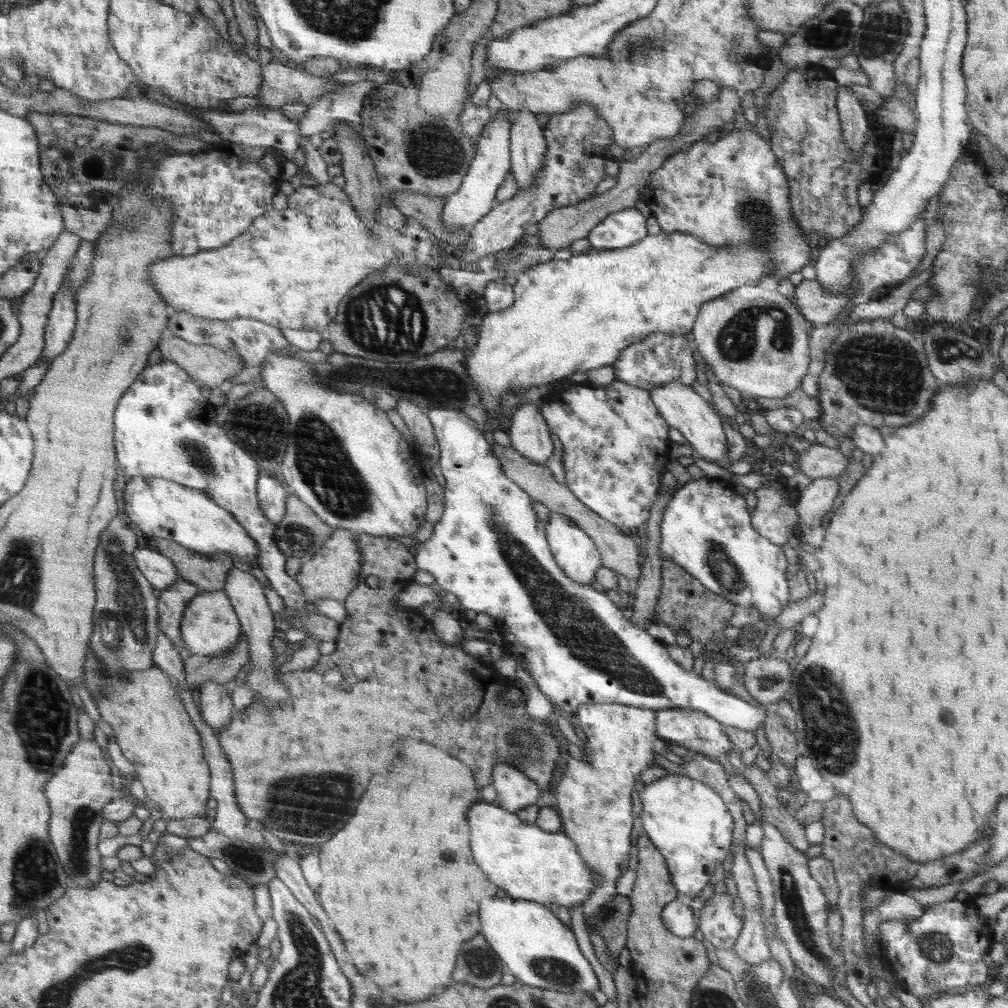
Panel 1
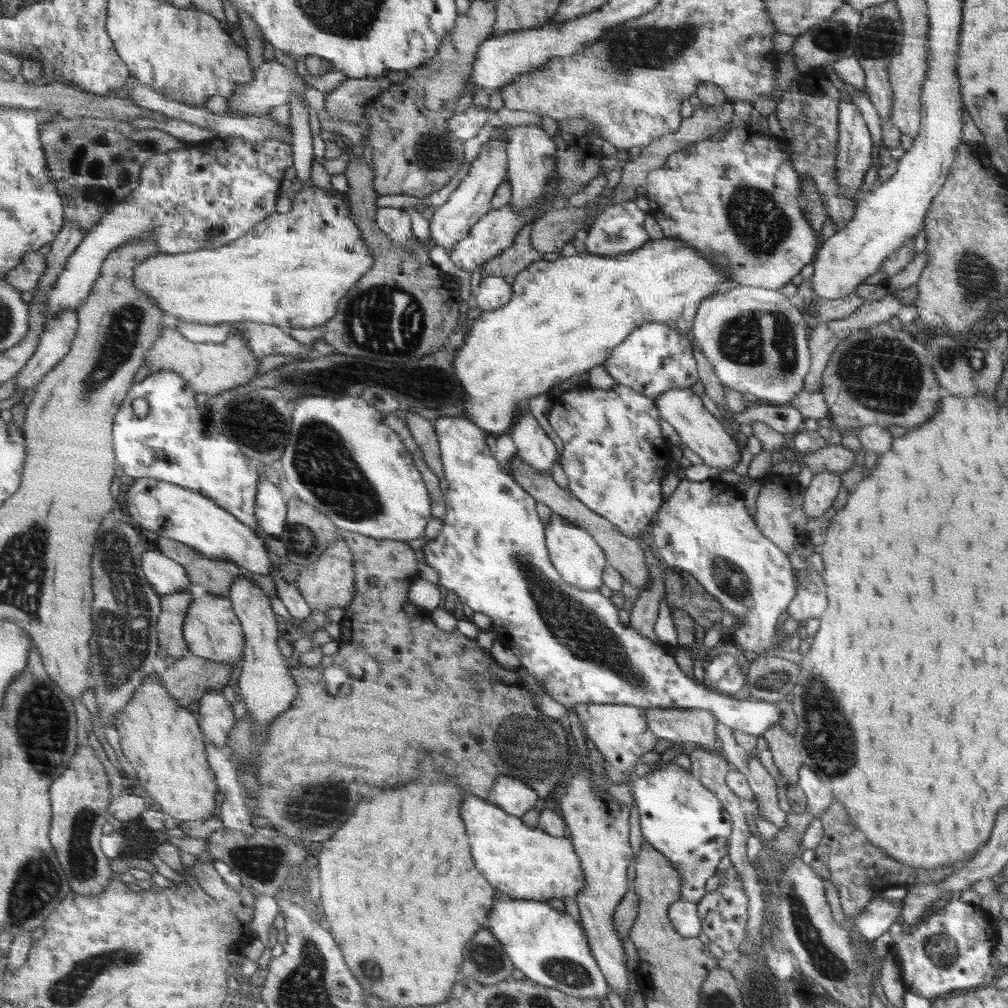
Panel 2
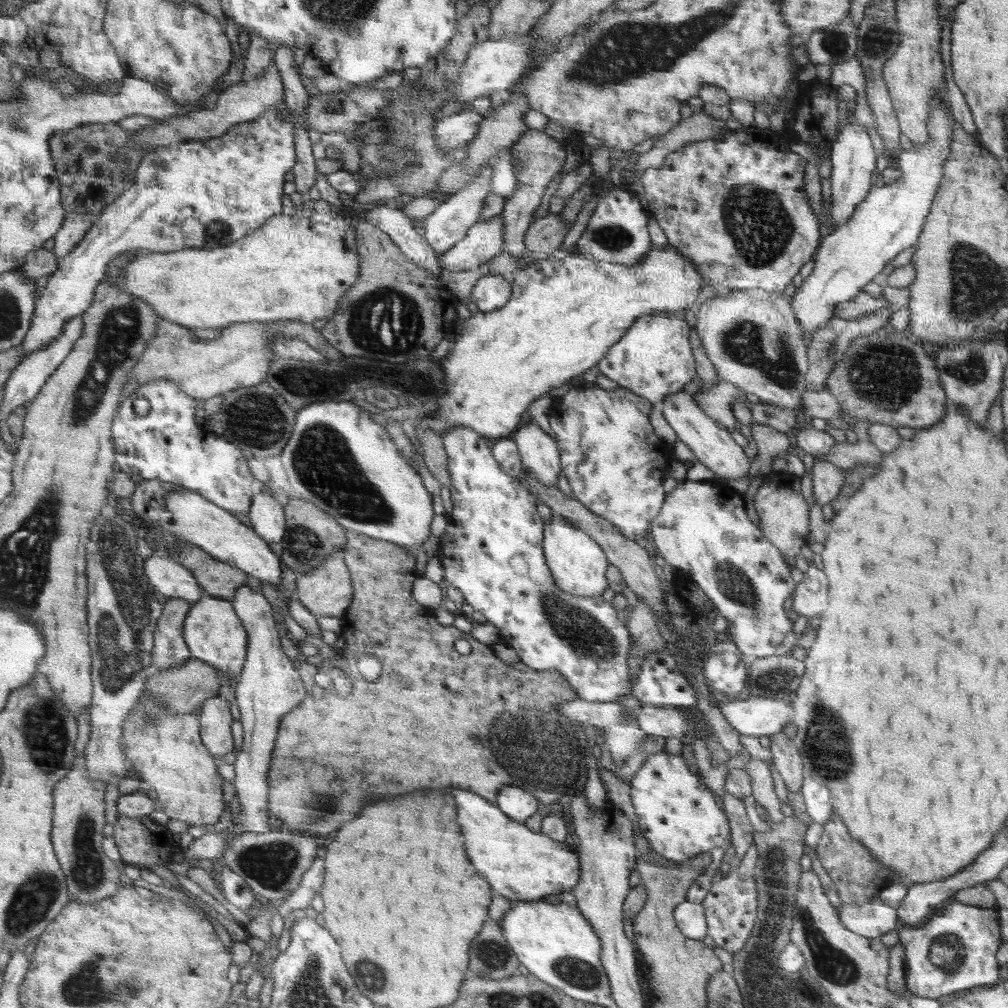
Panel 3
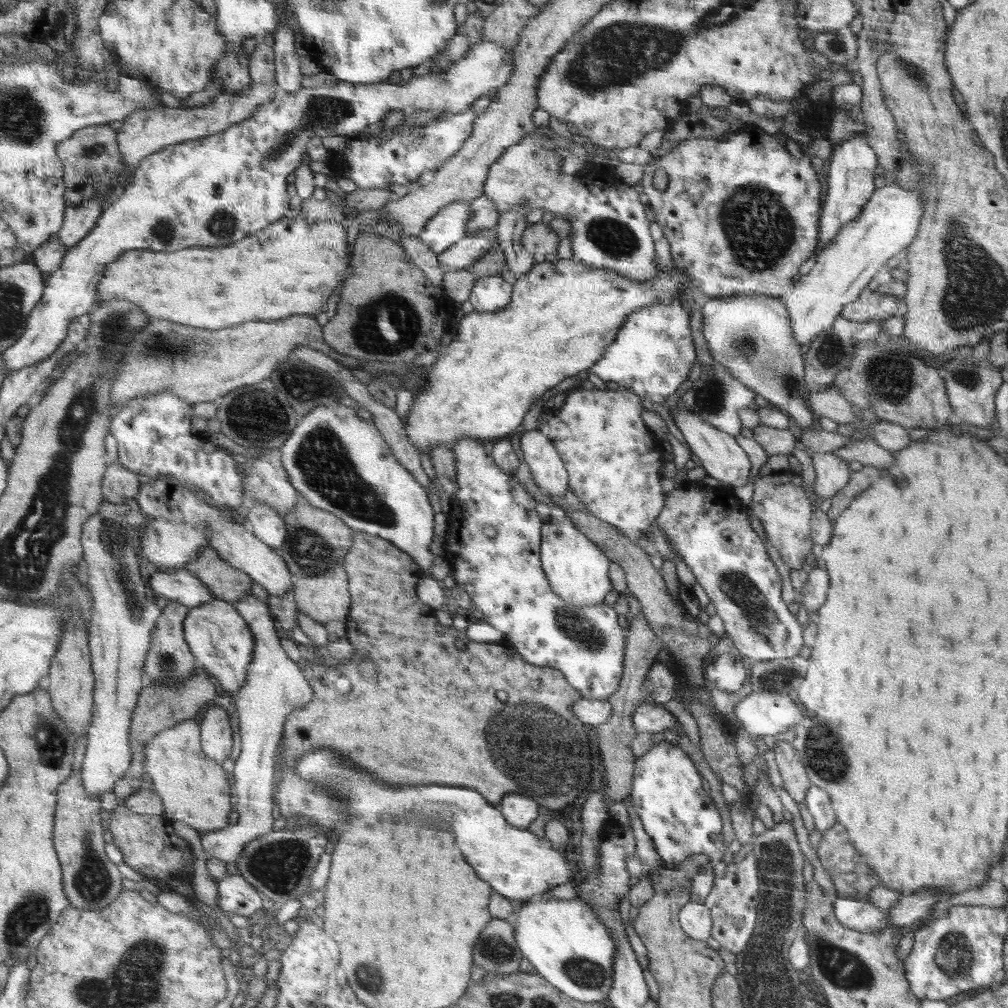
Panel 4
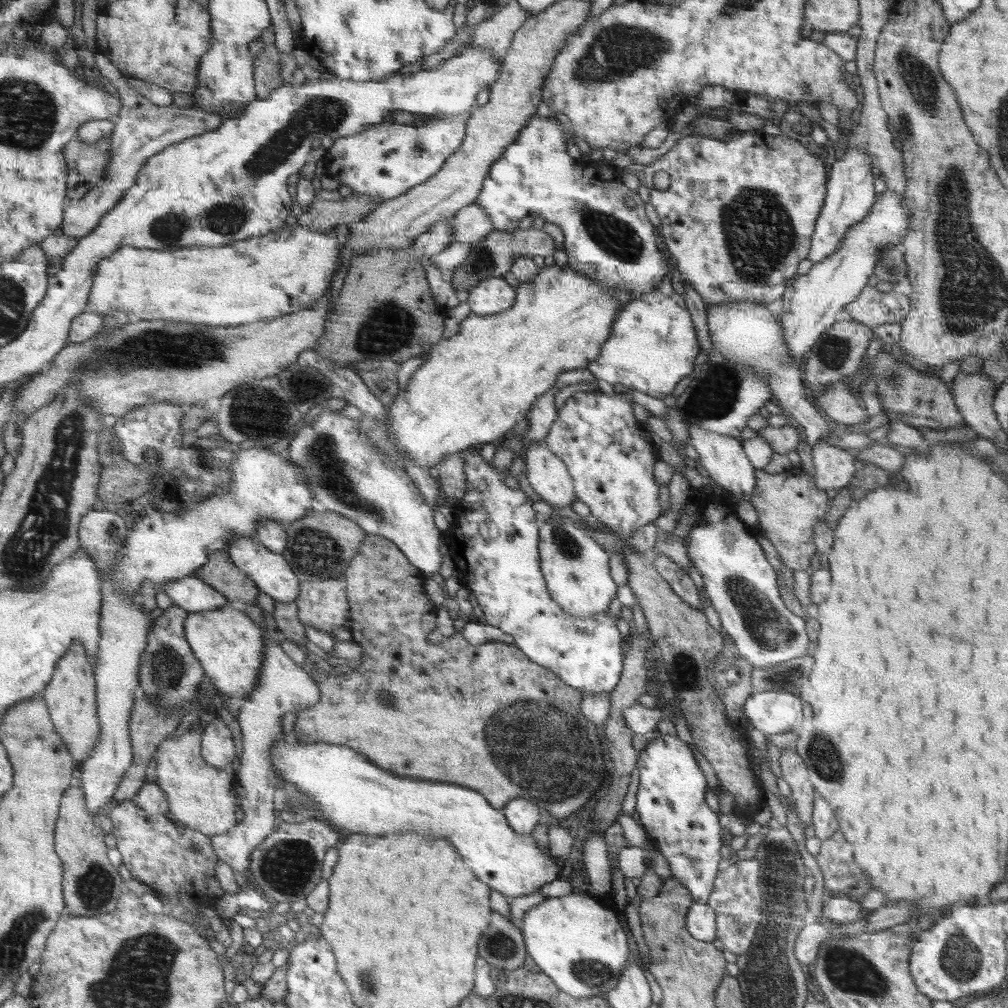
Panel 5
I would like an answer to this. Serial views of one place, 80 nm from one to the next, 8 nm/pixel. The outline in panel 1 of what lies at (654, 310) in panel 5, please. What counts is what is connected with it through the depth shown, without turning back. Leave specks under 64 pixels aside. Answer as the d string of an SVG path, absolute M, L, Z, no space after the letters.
M654 332L640 342L635 342L621 352L621 356L611 366L615 378L631 383L638 388L649 391L669 382L681 382L691 385L696 378L694 370L694 356L686 342L686 336L670 336L665 332Z

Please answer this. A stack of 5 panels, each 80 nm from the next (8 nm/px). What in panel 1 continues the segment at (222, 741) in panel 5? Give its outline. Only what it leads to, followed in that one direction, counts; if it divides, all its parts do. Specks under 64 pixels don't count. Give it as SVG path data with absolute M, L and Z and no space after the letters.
M208 682L202 686L199 709L208 726L217 734L232 722L232 702L224 683Z

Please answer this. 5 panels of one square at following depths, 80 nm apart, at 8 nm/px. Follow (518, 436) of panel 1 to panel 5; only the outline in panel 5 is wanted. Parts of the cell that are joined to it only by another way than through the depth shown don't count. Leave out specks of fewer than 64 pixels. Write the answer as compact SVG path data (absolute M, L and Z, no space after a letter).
M545 441L535 442L525 454L527 478L532 488L550 506L565 507L576 498L571 474L566 472L564 460L558 458Z

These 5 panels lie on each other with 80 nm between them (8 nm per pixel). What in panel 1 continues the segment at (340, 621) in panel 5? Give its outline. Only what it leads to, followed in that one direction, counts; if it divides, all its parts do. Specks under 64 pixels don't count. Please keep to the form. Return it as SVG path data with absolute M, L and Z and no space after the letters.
M336 529L318 552L305 557L305 563L300 567L295 580L305 592L308 603L313 604L314 601L326 599L344 603L348 596L357 589L360 573L361 551L358 550L354 532Z

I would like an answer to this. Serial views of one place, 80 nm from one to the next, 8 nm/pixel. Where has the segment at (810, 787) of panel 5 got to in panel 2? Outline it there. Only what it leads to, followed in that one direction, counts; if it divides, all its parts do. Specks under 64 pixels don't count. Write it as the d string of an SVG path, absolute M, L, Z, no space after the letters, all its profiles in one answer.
M776 723L762 734L769 744L769 750L779 772L787 784L796 783L799 779L799 768L804 764L793 736L786 732L781 723Z

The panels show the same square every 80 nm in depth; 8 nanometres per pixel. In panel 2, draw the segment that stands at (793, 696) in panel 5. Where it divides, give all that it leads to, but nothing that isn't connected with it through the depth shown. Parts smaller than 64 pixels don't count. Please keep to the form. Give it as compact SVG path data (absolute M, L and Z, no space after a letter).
M447 415L439 416L433 421L433 427L435 428L438 437L438 448L441 454L441 463L443 466L443 476L448 480L448 491L445 494L445 505L447 506L446 516L443 519L444 526L442 526L441 532L438 532L436 538L431 539L428 544L421 545L422 552L424 553L424 562L433 568L439 576L439 582L437 585L444 586L444 588L454 591L458 596L460 605L470 606L475 612L481 612L488 615L491 618L492 630L498 635L500 644L508 647L516 658L521 663L521 666L527 670L529 675L539 678L543 682L543 688L545 692L552 697L558 704L561 704L567 711L568 716L566 720L570 725L570 732L574 738L576 748L582 750L582 754L588 757L588 748L586 739L587 736L582 732L582 722L576 714L574 707L577 704L627 704L630 706L637 706L639 709L646 710L648 708L662 708L668 709L670 707L678 708L694 708L708 710L712 716L715 716L722 724L729 726L732 729L736 729L748 734L760 736L766 732L770 727L773 727L776 723L780 723L780 709L777 707L776 702L766 702L765 700L758 700L753 697L746 699L736 699L736 696L727 695L720 691L717 691L711 686L707 686L703 683L699 683L696 679L686 676L684 671L677 665L674 656L672 656L666 645L660 645L652 642L648 637L644 636L640 631L634 627L626 626L620 622L618 618L618 609L608 597L604 598L602 594L596 590L580 590L576 586L570 586L566 584L564 580L558 574L553 562L550 560L549 550L545 541L545 524L542 523L540 516L537 514L537 499L533 495L528 494L522 486L520 486L516 479L513 478L509 472L506 472L500 463L494 458L490 451L490 446L486 443L486 432L483 431L476 423L473 423L470 419L451 417Z

